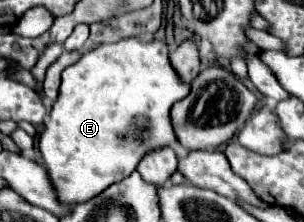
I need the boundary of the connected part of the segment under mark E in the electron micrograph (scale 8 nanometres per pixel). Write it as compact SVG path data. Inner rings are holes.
M121 39L111 45L103 43L85 53L77 63L69 65L63 71L59 97L47 115L39 137L39 151L57 199L65 205L85 203L105 191L111 183L133 173L147 151L173 145L175 133L169 121L169 111L173 103L183 99L187 93L189 85L185 85L171 67L167 45L163 41L141 43L137 39Z

